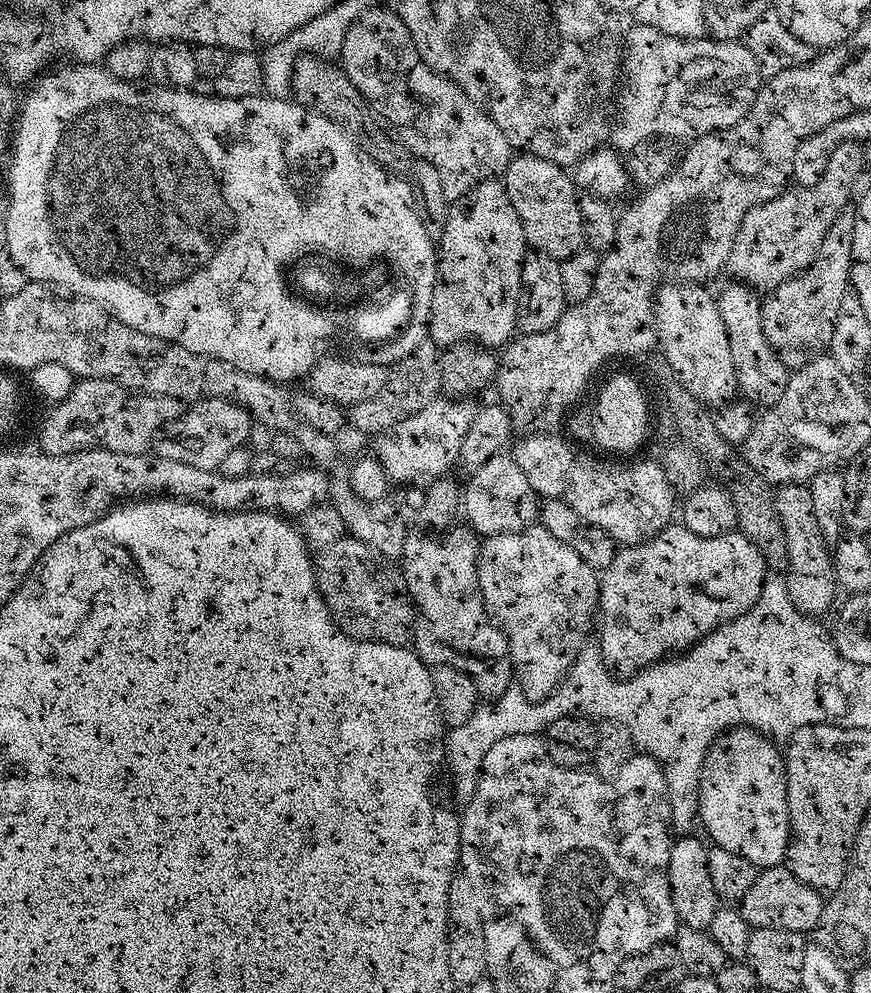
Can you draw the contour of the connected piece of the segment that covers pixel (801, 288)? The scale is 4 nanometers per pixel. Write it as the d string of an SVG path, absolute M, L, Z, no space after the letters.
M855 211L840 212L838 218L834 218L834 226L826 230L826 238L814 262L763 297L760 305L762 330L766 330L770 346L790 370L809 364L816 356L828 352L828 343L834 334L834 318L838 318L838 306L850 291L855 221Z

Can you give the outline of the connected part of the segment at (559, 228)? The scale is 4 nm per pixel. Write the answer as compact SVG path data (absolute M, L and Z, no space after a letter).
M516 154L506 166L502 183L510 198L510 206L514 206L514 214L518 214L518 222L522 226L525 245L532 252L544 252L550 258L562 261L570 258L570 254L574 254L579 248L585 247L578 188L573 177L560 165L550 162L546 158Z

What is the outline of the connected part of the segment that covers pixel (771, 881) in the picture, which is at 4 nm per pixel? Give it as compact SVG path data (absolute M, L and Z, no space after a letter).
M787 866L763 869L757 875L754 886L738 901L742 918L751 928L773 928L811 933L822 918L826 900L817 889L798 879Z

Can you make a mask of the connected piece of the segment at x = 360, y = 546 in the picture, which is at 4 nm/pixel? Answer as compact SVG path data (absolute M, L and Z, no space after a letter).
M346 534L334 542L334 546L326 546L315 553L314 567L316 585L332 621L351 640L401 646L411 641L412 628L416 625L416 609L412 597L408 595L399 571L373 552L370 545Z

